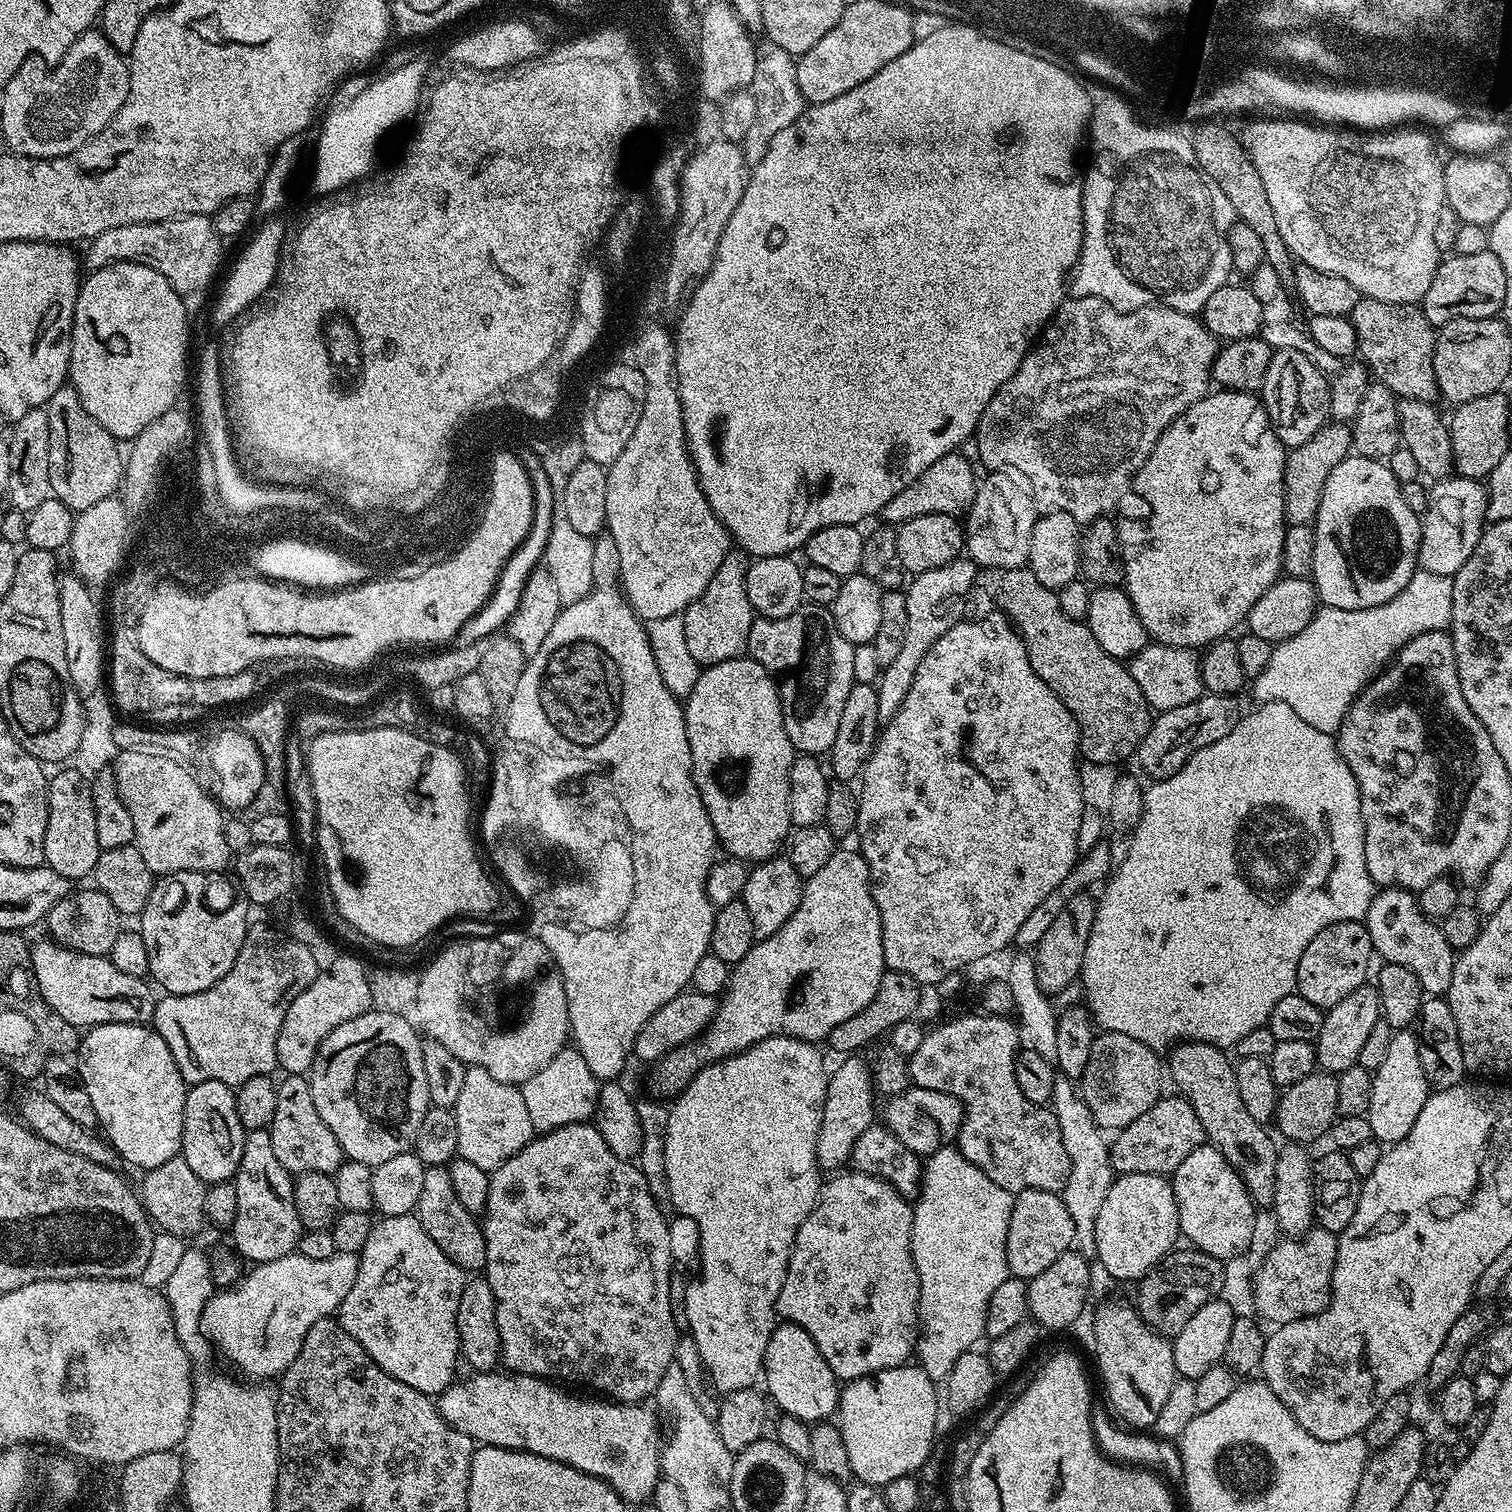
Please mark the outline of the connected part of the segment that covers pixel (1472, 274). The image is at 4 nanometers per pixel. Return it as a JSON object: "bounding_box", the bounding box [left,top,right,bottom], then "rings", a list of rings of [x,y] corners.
{"bounding_box":[1422,250,1506,326],"rings":[[[1489,250],[1480,254],[1455,254],[1441,259],[1430,290],[1426,290],[1422,307],[1426,318],[1434,326],[1458,318],[1492,318],[1503,309],[1506,298],[1506,275],[1502,262]]]}

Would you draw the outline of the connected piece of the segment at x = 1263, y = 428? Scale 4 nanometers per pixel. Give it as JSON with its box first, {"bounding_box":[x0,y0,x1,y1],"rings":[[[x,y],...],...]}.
{"bounding_box":[1118,390,1286,649],"rings":[[[1216,390],[1216,393],[1205,394],[1198,402],[1194,402],[1185,410],[1158,438],[1150,458],[1141,466],[1134,477],[1134,492],[1141,496],[1152,507],[1149,520],[1128,520],[1119,525],[1118,556],[1123,563],[1124,579],[1122,587],[1134,602],[1138,616],[1142,618],[1142,626],[1146,626],[1149,637],[1155,643],[1169,644],[1179,648],[1203,649],[1216,640],[1225,639],[1231,628],[1245,623],[1258,598],[1270,590],[1270,586],[1281,579],[1282,542],[1286,521],[1284,518],[1284,462],[1286,449],[1284,443],[1276,436],[1268,412],[1264,408],[1261,397],[1252,392],[1235,390]]]}

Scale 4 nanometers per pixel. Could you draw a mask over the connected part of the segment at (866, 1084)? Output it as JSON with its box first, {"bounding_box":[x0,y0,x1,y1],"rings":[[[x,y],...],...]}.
{"bounding_box":[816,1054,874,1174],"rings":[[[852,1054],[841,1059],[844,1061],[836,1069],[831,1069],[828,1077],[828,1089],[822,1110],[822,1126],[818,1126],[816,1143],[816,1165],[828,1174],[843,1169],[851,1161],[854,1142],[858,1142],[858,1138],[862,1138],[862,1134],[874,1124],[872,1069],[867,1059],[859,1060],[860,1058],[859,1055]]]}

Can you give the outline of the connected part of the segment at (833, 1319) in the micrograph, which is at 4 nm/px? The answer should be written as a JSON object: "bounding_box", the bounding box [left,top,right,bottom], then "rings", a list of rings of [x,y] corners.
{"bounding_box":[776,1170,920,1381],"rings":[[[848,1170],[821,1183],[820,1197],[796,1235],[776,1311],[810,1334],[837,1381],[907,1365],[918,1343],[920,1276],[912,1261],[914,1208],[904,1200],[905,1193],[879,1176]]]}

